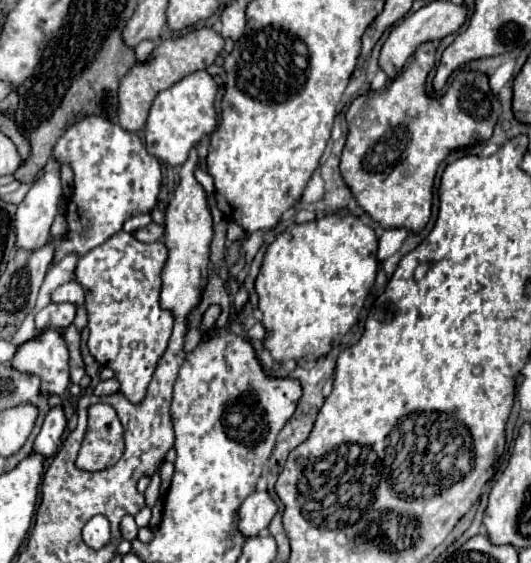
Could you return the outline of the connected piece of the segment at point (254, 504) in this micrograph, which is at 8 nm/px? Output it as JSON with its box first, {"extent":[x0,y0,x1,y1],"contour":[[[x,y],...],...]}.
{"extent":[238,491,276,537],"contour":[[[254,491],[244,499],[242,509],[238,509],[238,531],[244,537],[260,535],[272,517],[276,515],[276,503],[270,499],[266,491]]]}

